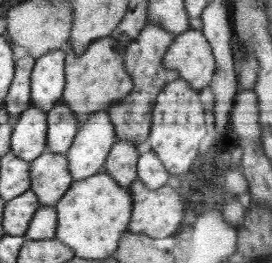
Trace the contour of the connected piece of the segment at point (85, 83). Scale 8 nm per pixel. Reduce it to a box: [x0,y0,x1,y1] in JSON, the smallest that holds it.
[62,37,134,124]

